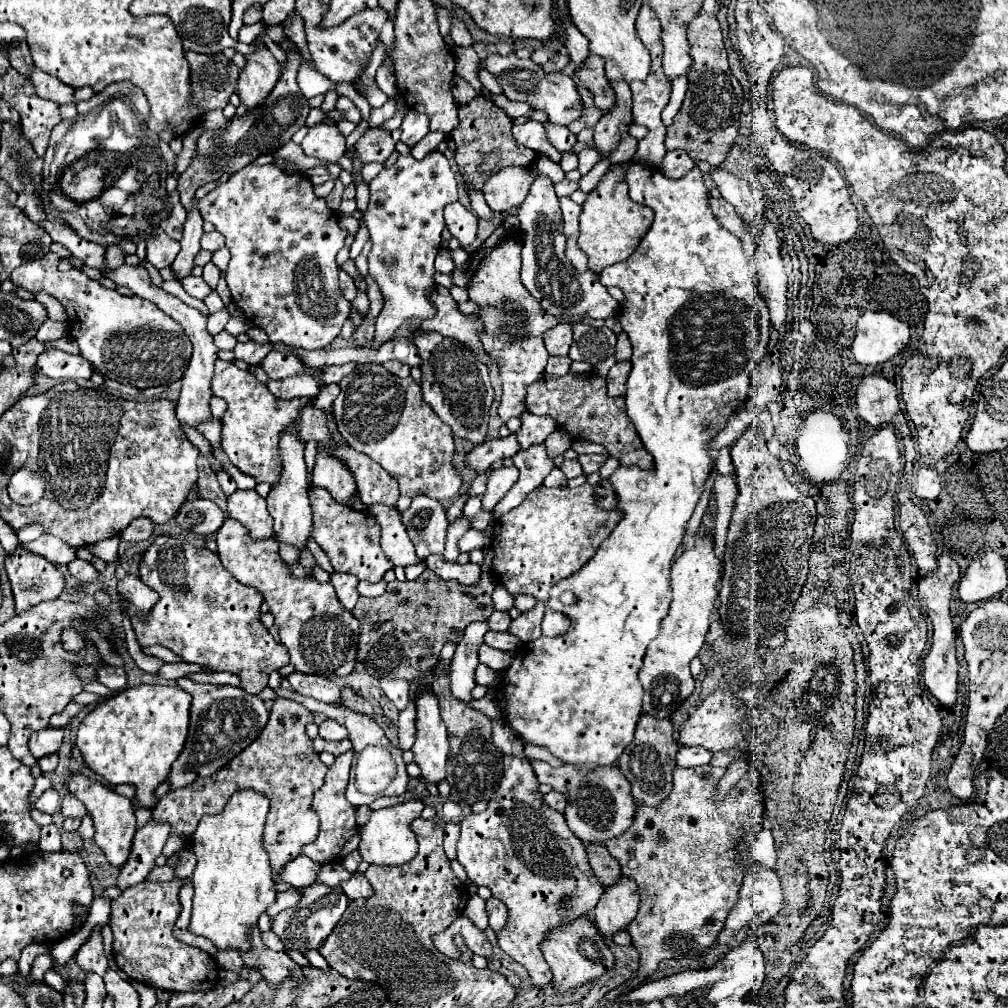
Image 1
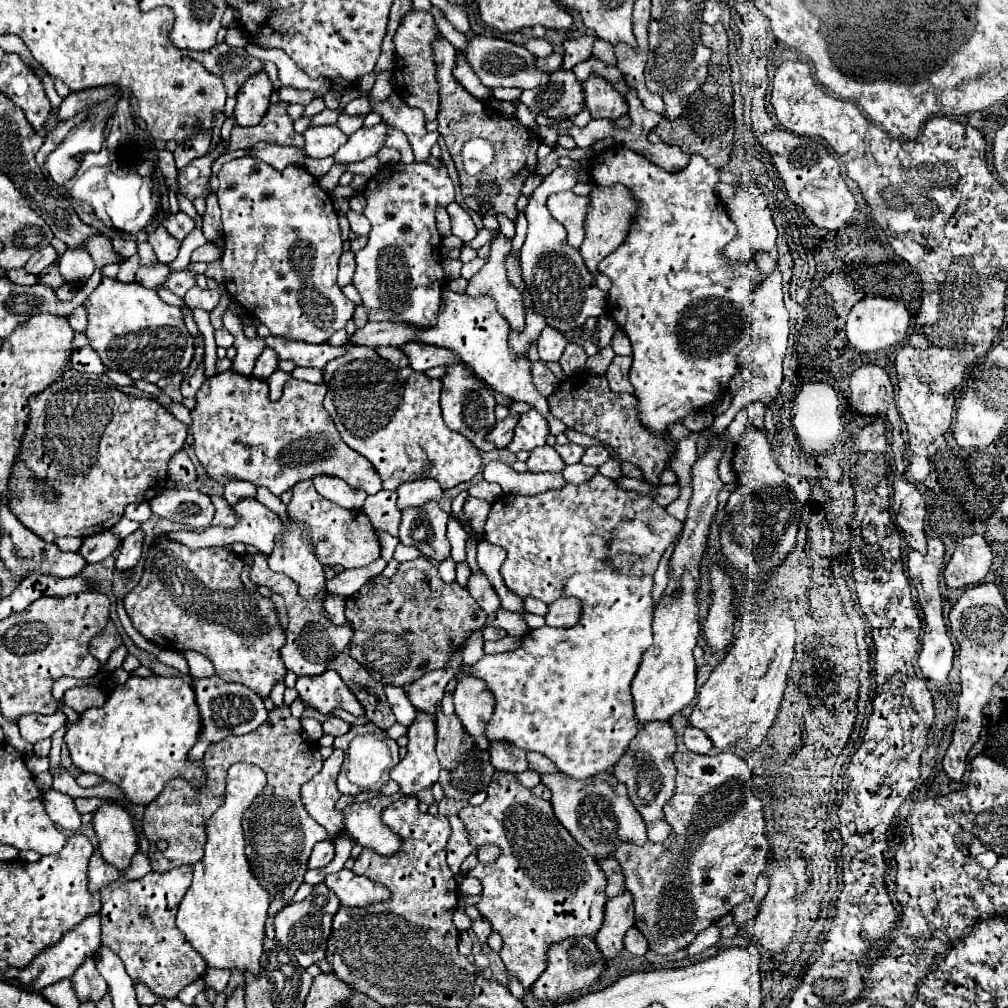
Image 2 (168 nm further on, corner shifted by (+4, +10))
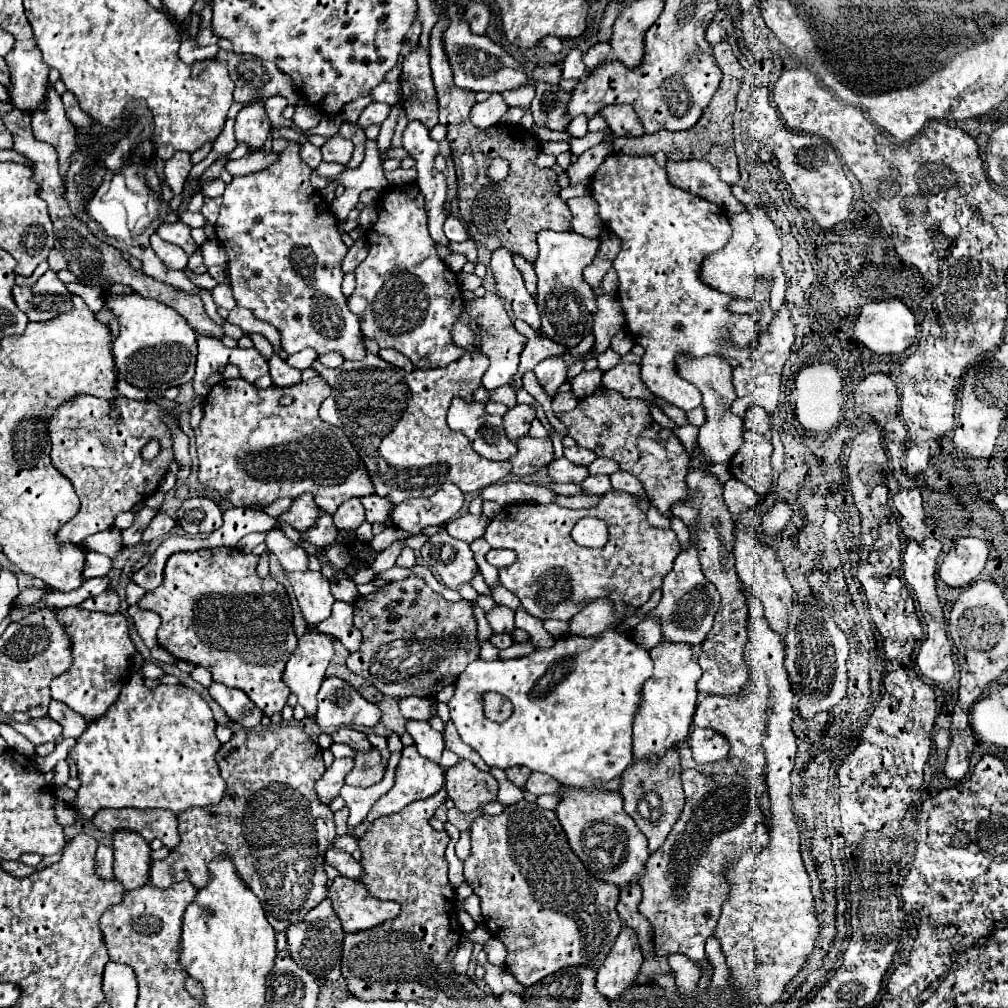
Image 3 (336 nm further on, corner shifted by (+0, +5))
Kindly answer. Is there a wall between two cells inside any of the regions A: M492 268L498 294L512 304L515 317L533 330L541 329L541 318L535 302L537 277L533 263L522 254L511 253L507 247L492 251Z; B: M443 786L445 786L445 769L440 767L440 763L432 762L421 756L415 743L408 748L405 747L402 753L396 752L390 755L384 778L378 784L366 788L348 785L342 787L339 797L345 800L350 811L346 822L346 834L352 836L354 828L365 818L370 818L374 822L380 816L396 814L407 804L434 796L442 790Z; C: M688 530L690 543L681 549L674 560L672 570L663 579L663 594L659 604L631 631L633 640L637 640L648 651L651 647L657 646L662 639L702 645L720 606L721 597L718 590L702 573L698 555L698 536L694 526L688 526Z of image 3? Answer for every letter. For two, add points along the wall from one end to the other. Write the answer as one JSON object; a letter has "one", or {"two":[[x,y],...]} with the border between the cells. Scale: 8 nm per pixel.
{"A":{"two":[[513,253],[512,261],[522,276],[525,289],[534,297]]},"B":{"two":[[401,753],[394,771],[393,783],[371,806],[365,815],[366,817]]},"C":{"two":[[648,615],[654,616],[660,623],[663,638]]}}

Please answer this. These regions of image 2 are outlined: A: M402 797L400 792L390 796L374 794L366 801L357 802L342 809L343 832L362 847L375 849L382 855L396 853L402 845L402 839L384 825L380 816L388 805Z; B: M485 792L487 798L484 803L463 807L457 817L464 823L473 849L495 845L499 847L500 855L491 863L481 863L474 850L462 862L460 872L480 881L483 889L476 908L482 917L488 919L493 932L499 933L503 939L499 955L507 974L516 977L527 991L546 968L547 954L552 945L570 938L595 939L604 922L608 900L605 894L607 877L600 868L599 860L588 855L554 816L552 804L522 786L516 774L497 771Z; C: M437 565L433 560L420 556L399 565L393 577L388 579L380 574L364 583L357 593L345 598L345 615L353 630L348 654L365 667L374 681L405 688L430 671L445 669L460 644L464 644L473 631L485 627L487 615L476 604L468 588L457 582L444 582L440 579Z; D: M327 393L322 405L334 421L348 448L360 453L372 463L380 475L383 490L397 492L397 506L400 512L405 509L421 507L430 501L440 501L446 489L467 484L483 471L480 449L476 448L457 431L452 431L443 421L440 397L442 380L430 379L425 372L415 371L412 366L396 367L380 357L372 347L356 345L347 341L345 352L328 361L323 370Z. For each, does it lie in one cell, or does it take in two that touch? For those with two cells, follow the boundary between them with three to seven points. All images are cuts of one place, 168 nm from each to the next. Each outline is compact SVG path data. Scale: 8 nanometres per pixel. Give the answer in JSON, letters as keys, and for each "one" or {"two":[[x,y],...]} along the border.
{"A":"one","B":"one","C":"one","D":{"two":[[444,490],[435,479],[424,478],[402,482],[397,487],[397,491]]}}

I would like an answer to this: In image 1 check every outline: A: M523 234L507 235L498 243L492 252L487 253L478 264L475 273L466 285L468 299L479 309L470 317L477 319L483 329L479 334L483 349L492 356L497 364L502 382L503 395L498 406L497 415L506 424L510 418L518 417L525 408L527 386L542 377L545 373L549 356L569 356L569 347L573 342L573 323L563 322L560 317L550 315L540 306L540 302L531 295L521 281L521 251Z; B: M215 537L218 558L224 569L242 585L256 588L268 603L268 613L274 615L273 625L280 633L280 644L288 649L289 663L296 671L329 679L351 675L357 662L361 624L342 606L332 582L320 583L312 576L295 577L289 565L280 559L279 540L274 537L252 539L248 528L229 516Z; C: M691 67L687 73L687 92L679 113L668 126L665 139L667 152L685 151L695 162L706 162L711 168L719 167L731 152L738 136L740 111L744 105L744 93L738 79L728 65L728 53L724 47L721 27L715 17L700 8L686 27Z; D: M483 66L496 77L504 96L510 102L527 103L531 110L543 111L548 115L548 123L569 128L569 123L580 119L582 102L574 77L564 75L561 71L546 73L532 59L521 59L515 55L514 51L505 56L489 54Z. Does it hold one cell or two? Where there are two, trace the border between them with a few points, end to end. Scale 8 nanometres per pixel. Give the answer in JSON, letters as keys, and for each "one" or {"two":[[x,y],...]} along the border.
{"A":{"two":[[561,322],[557,322],[543,334],[543,342],[549,355]]},"B":"one","C":"one","D":"one"}

